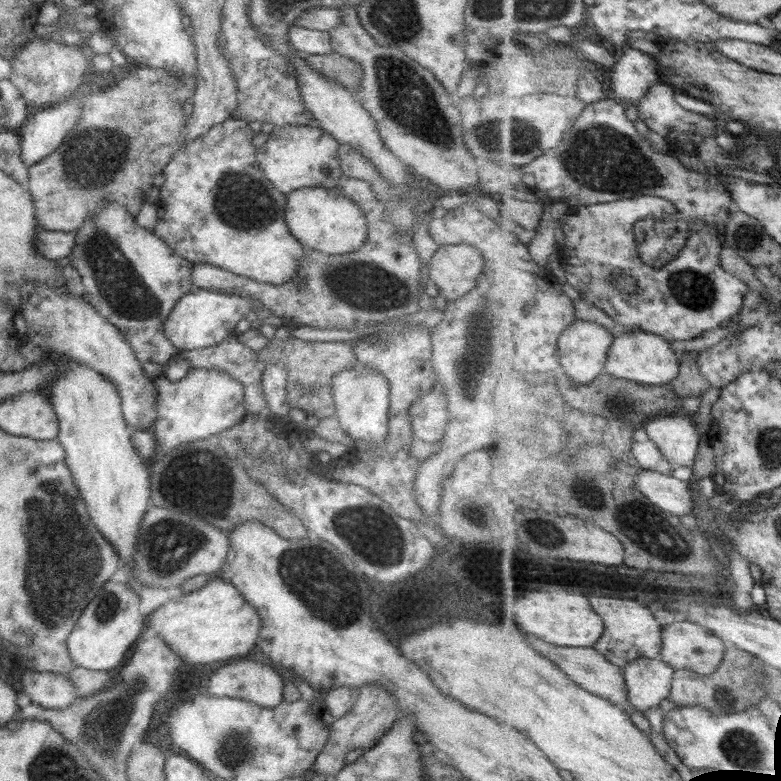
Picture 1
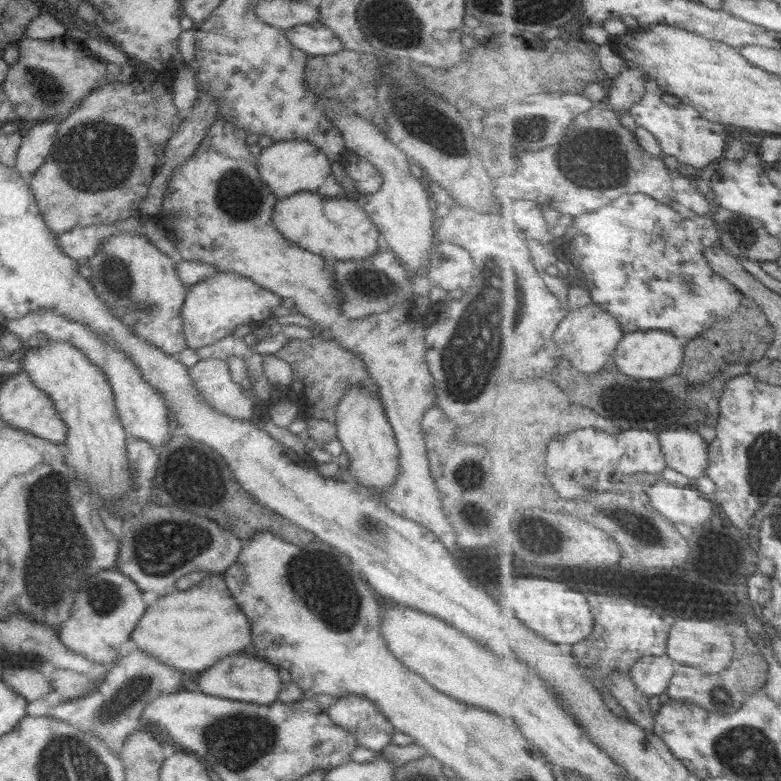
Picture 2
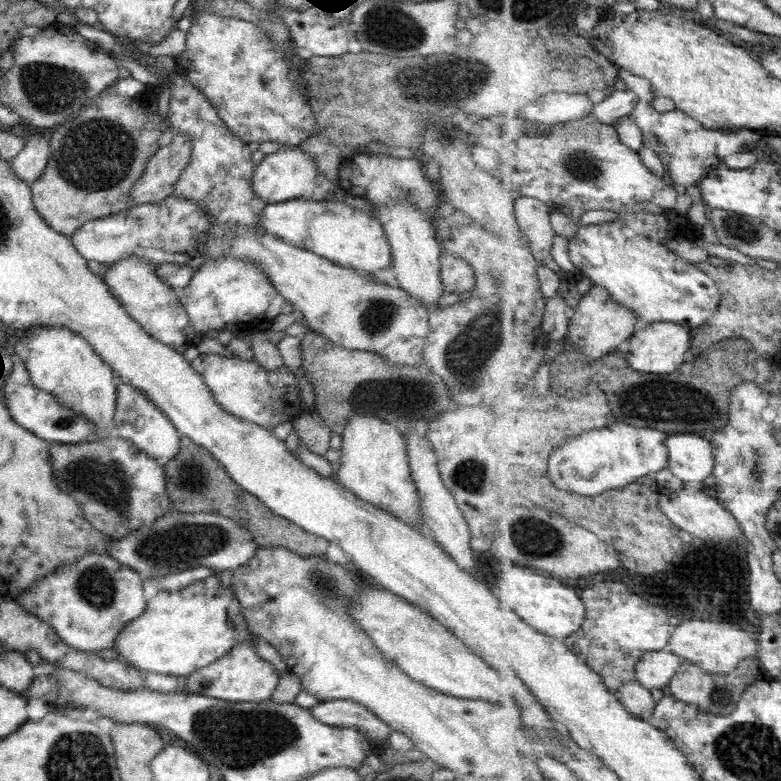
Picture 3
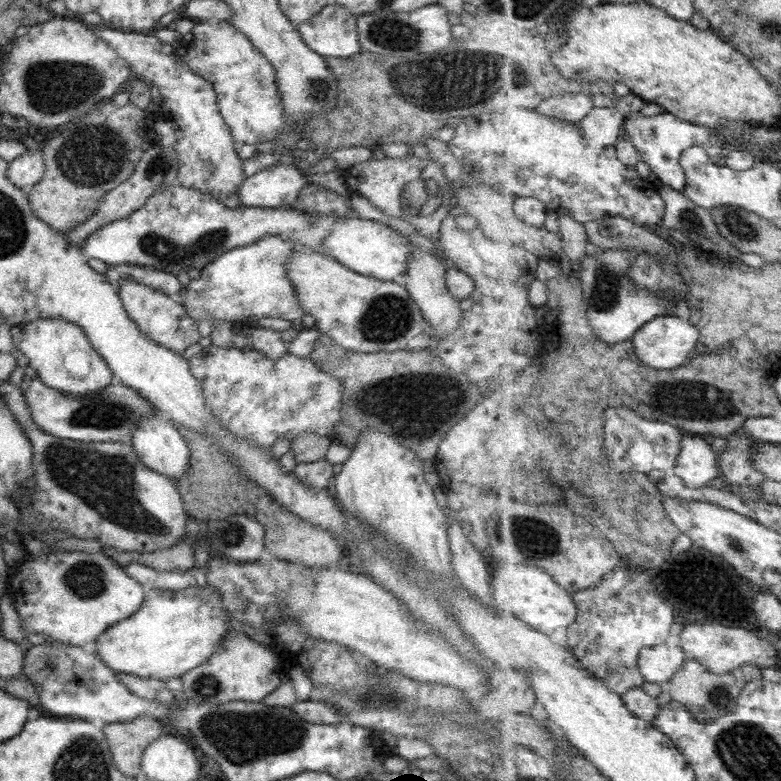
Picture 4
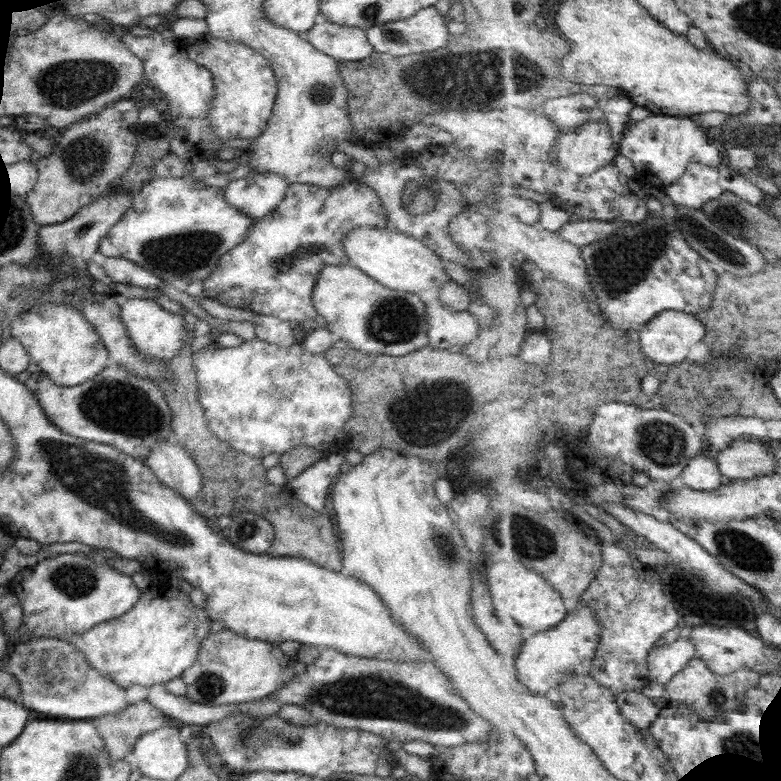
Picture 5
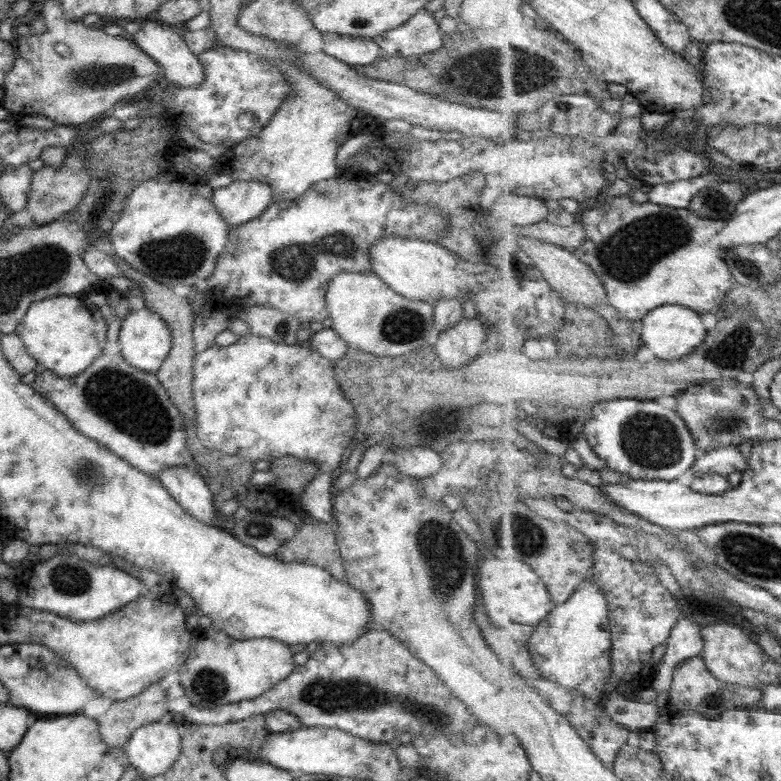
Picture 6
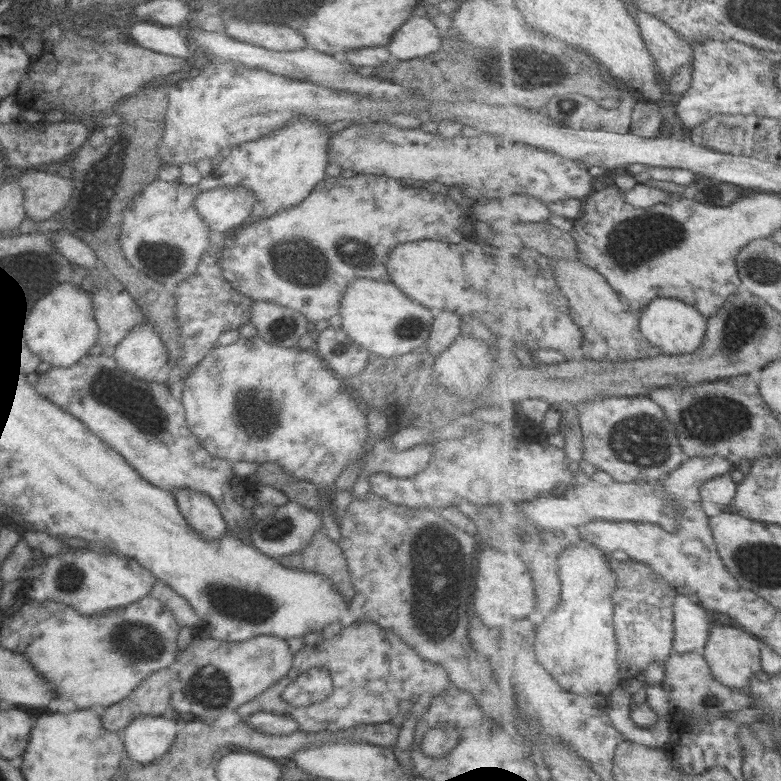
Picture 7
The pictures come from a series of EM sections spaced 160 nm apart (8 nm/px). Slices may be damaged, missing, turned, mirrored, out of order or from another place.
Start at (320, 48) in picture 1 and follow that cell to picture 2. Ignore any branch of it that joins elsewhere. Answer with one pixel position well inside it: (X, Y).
(313, 39)

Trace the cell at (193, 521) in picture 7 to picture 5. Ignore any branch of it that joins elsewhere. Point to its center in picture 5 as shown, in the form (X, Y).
(174, 468)

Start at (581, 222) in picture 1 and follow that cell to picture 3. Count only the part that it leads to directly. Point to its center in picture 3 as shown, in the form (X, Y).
(630, 257)

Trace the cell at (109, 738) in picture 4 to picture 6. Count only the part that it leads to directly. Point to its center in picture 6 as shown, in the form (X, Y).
(115, 725)

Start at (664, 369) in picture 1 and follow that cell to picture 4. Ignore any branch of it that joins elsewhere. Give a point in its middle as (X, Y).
(667, 343)

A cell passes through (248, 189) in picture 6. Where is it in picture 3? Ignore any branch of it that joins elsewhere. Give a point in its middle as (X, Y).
(289, 174)

